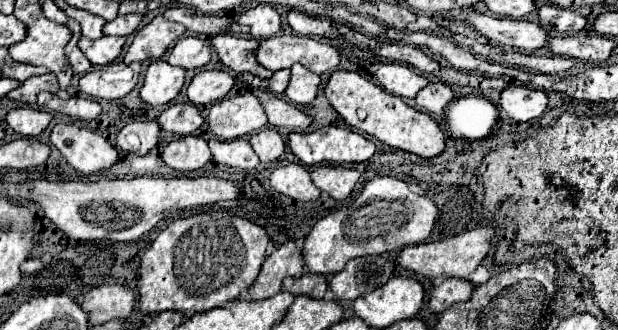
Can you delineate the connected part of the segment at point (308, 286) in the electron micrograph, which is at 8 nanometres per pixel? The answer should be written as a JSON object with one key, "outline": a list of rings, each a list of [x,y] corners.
{"outline":[[[306,273],[306,275],[298,277],[298,279],[288,277],[284,281],[284,289],[294,293],[294,295],[310,295],[310,297],[322,299],[328,293],[328,277],[312,275],[312,273]]]}

